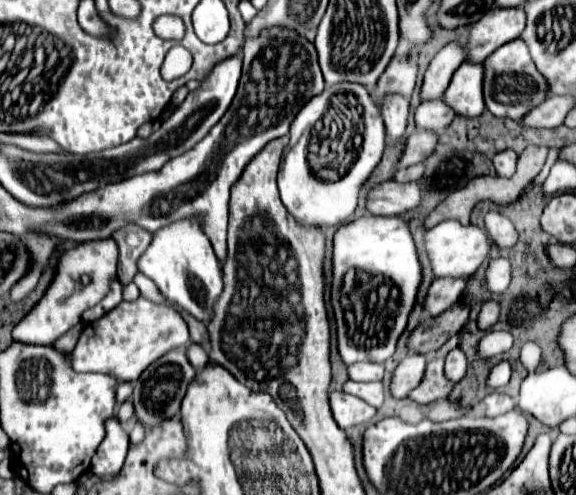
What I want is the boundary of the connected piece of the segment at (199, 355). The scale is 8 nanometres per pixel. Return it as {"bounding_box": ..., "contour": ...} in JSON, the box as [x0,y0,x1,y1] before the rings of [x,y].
{"bounding_box":[187,345,209,371],"contour":[[[189,345],[189,349],[187,349],[187,357],[191,359],[189,363],[197,369],[197,371],[201,371],[201,369],[205,369],[207,367],[207,363],[209,363],[209,357],[207,357],[207,351],[205,349],[201,349],[199,345]]]}

